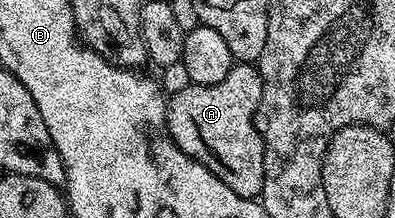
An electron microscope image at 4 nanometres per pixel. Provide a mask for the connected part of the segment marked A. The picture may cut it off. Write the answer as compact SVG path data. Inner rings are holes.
M236 62L225 81L217 85L190 85L167 99L167 128L171 140L209 173L216 175L233 193L246 199L263 194L265 153L263 138L255 126L263 82L255 63Z

